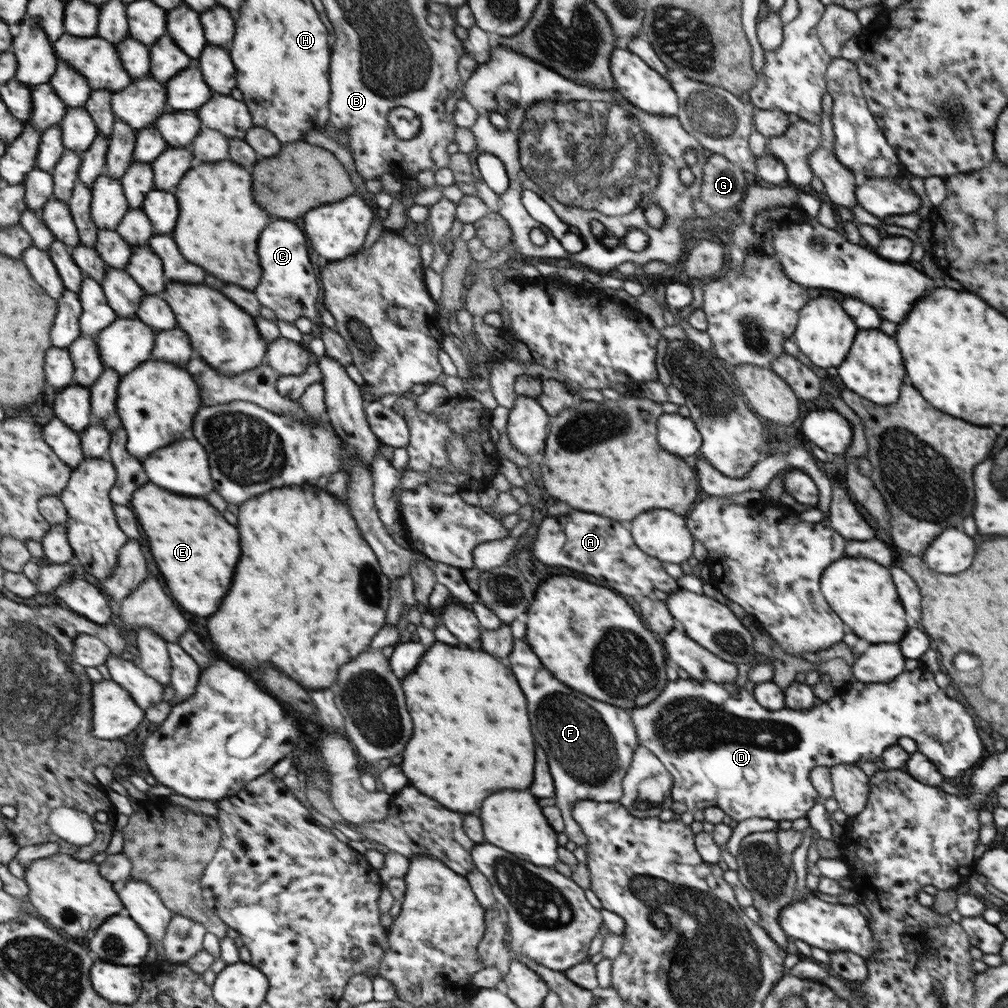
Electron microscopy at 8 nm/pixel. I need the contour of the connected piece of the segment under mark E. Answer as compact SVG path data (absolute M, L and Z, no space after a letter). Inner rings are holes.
M153 482L135 492L133 512L139 516L149 536L153 556L173 598L193 614L215 614L233 584L235 566L241 558L241 536L237 526L229 524L207 500L177 496Z

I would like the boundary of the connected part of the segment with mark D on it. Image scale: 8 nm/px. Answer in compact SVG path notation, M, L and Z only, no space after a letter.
M919 665L911 671L904 670L901 674L895 676L893 681L887 683L861 683L853 679L846 687L836 691L832 698L805 711L787 709L786 707L770 711L757 704L755 698L747 690L740 688L735 683L715 684L709 680L699 682L697 680L675 680L675 682L665 684L665 692L661 692L661 696L657 696L657 700L653 700L653 704L647 704L645 708L633 708L631 710L633 712L632 724L635 725L639 746L651 752L651 755L655 756L672 776L672 790L669 791L669 798L671 798L669 809L672 813L681 815L685 812L693 813L694 810L701 810L708 806L717 806L725 815L735 821L753 817L766 818L777 823L779 821L794 821L795 819L806 817L809 809L819 800L819 796L815 794L815 789L811 782L813 767L832 767L837 764L858 764L860 762L874 763L881 757L885 748L895 745L901 737L911 738L910 740L913 740L920 754L926 760L929 760L935 766L935 770L944 778L954 781L967 768L977 766L977 762L981 758L981 742L979 742L979 736L975 732L973 718L965 712L965 708L959 702L955 702L955 700L951 700L951 698L947 698L943 694L943 690L935 686L931 676L933 676L931 672Z

